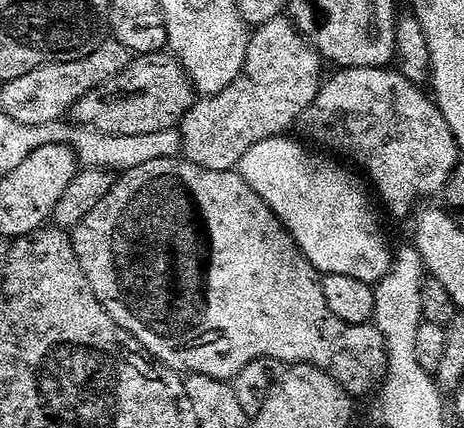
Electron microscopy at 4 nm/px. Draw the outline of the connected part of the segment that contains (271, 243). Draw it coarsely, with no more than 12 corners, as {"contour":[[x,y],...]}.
{"contour":[[235,170],[122,171],[80,224],[94,301],[180,375],[258,358],[352,396],[374,324]]}

